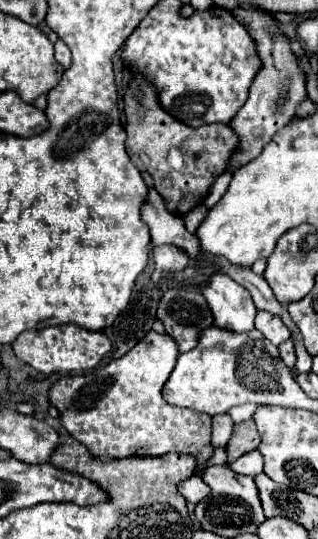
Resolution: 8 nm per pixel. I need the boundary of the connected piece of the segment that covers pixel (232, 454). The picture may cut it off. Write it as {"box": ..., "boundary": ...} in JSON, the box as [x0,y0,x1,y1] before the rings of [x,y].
{"box":[225,419,259,463],"boundary":[[[253,419],[237,423],[233,427],[233,435],[231,435],[231,439],[225,447],[227,449],[227,461],[233,463],[243,453],[249,453],[249,451],[257,449],[257,445],[259,445],[259,433],[257,433],[257,427],[255,427]]]}

